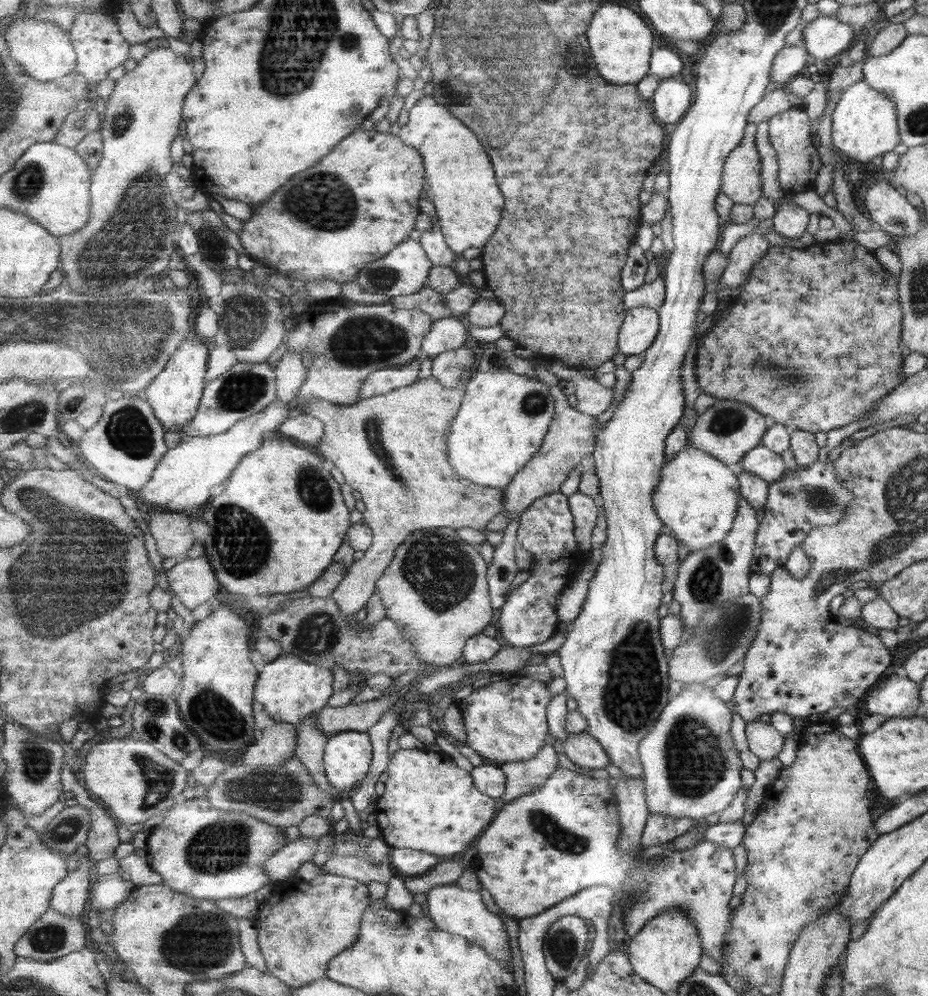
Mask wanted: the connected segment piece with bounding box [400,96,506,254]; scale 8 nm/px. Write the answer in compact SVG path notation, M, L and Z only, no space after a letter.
M426 96L419 100L410 110L408 123L402 128L401 138L411 146L418 148L426 156L430 186L436 194L437 216L441 219L448 244L462 254L470 248L486 247L490 238L496 234L502 222L502 212L506 210L506 198L496 180L496 170L490 154L484 150L474 129L460 120L446 105L438 104L434 96Z

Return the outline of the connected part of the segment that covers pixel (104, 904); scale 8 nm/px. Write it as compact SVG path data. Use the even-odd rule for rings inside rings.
M122 873L100 875L91 891L90 907L115 910L132 896L136 888L134 881L122 878Z

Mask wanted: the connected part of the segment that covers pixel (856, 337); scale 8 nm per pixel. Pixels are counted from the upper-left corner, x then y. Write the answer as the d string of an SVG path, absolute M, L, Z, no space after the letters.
M839 239L815 242L806 248L795 248L784 244L773 245L762 257L754 266L749 280L739 287L738 300L730 302L730 306L720 316L715 316L712 326L702 338L702 345L698 346L695 371L702 392L717 399L742 401L763 416L770 416L789 429L802 429L814 434L842 428L872 413L877 402L906 379L902 371L903 348L900 344L903 316L898 304L896 278L892 278L891 274L879 264L874 252L858 242L843 242Z

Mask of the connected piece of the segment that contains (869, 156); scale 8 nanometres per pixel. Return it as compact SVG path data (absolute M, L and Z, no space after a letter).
M864 78L846 88L831 115L831 138L842 156L858 163L872 162L886 152L893 152L901 144L896 103L878 89L872 88Z

